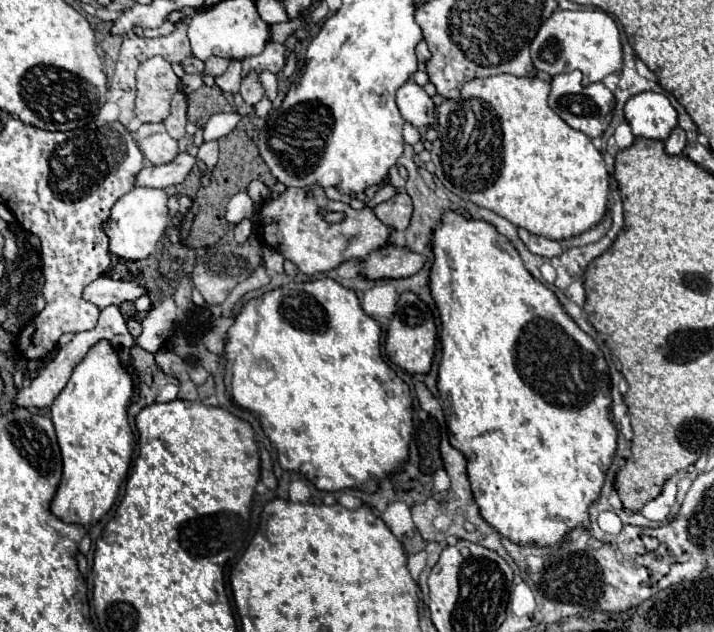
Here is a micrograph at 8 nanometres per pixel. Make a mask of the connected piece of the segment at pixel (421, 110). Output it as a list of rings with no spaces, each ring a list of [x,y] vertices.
[[[407,81],[397,91],[397,107],[403,119],[413,127],[431,127],[437,123],[431,97],[415,81]]]

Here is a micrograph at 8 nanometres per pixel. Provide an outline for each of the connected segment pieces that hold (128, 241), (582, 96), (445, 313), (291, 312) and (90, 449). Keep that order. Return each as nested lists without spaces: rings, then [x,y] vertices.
[[[133,187],[129,193],[119,197],[105,225],[105,231],[109,235],[109,251],[125,261],[151,257],[157,251],[157,245],[163,239],[165,229],[171,225],[167,201],[169,195],[165,189],[151,189],[151,187]]]
[[[561,73],[555,75],[551,81],[551,93],[549,93],[549,107],[573,129],[585,133],[587,137],[601,137],[605,129],[611,123],[611,111],[615,105],[615,95],[611,89],[607,89],[603,83],[593,83],[583,87],[581,85],[581,73]]]
[[[453,211],[445,213],[441,227],[433,231],[433,253],[435,263],[431,269],[431,295],[437,303],[441,315],[441,365],[439,365],[439,395],[443,399],[443,411],[449,425],[451,445],[457,447],[467,457],[467,473],[471,481],[473,497],[479,505],[481,517],[501,535],[509,537],[517,545],[539,545],[551,547],[559,543],[573,529],[589,527],[589,505],[599,499],[605,475],[617,451],[617,427],[611,413],[611,383],[609,365],[597,343],[579,329],[573,317],[561,307],[553,291],[549,291],[541,281],[533,279],[523,267],[523,261],[511,241],[495,231],[487,221],[465,219]]]
[[[317,279],[317,281],[307,281],[307,283],[295,283],[289,285],[289,305],[285,303],[285,289],[275,289],[269,291],[257,299],[251,299],[243,305],[241,313],[237,315],[233,327],[229,329],[229,343],[227,343],[227,371],[225,371],[225,383],[227,383],[227,391],[229,397],[253,411],[257,417],[261,417],[261,425],[265,435],[271,439],[271,443],[277,447],[277,457],[279,457],[279,465],[285,471],[297,471],[303,477],[307,477],[319,491],[339,491],[339,489],[363,489],[365,493],[373,493],[379,489],[379,483],[399,471],[403,467],[403,463],[409,459],[409,441],[411,441],[411,431],[413,431],[413,399],[409,393],[407,383],[397,377],[397,373],[383,361],[381,357],[381,325],[379,321],[375,321],[373,317],[369,317],[363,309],[361,303],[355,295],[355,291],[345,289],[343,285],[339,285],[333,279]]]
[[[109,339],[97,341],[83,361],[73,369],[67,385],[63,391],[55,397],[51,405],[51,421],[55,425],[57,441],[61,447],[63,457],[63,479],[59,483],[57,495],[51,503],[53,513],[65,521],[65,523],[79,523],[79,525],[93,525],[99,521],[115,503],[115,497],[119,493],[119,485],[127,477],[135,437],[127,419],[127,407],[133,397],[133,375],[121,365],[117,349],[111,345]]]

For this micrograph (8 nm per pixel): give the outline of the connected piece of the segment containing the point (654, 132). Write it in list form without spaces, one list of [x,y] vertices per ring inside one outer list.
[[[639,93],[625,105],[625,117],[637,137],[665,141],[677,125],[677,111],[663,93]]]

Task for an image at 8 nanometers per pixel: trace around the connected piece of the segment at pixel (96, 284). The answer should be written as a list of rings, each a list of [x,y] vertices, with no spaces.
[[[99,277],[85,289],[85,297],[99,309],[109,305],[121,305],[123,301],[135,301],[141,295],[149,295],[149,289],[145,289],[143,283],[113,281],[111,277]]]

